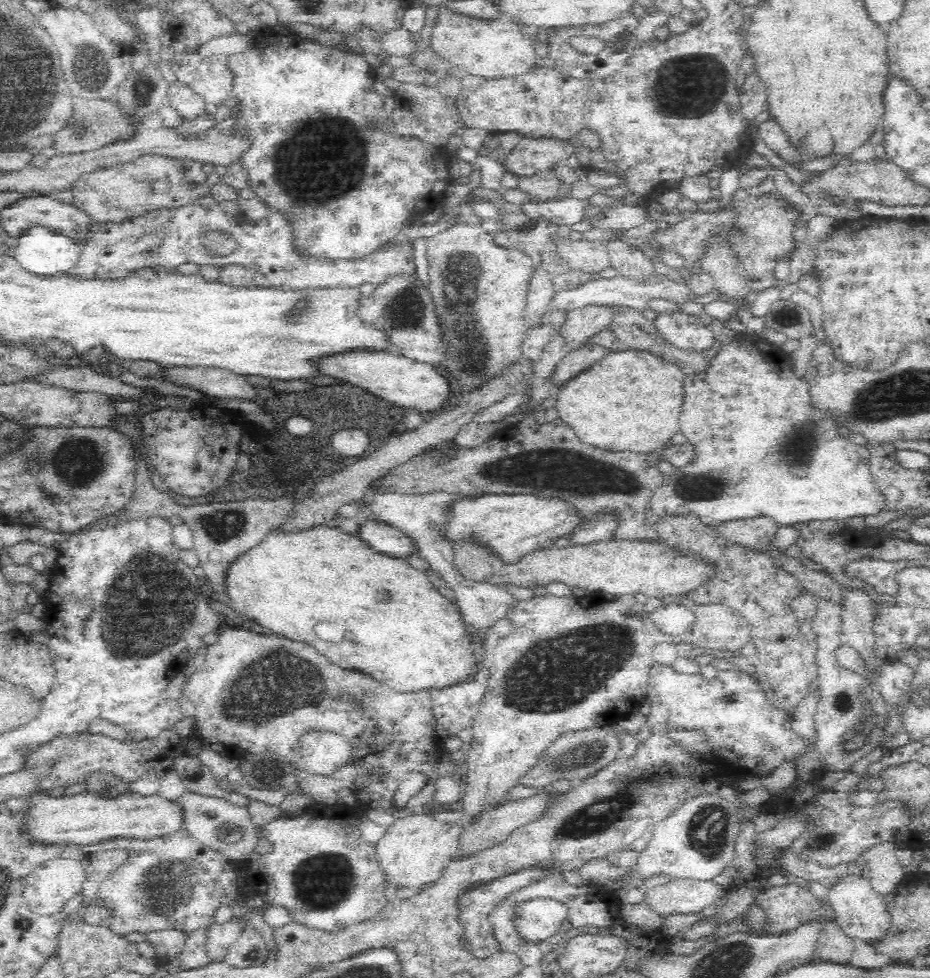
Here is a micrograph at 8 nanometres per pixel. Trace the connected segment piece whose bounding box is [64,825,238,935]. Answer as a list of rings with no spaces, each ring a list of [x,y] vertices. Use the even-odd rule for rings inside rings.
[[[181,825],[169,835],[146,839],[146,844],[142,844],[142,848],[146,848],[146,850],[132,850],[134,854],[127,855],[126,860],[122,864],[118,864],[105,880],[98,880],[98,892],[94,898],[86,906],[80,906],[74,912],[70,912],[64,918],[64,923],[86,923],[85,912],[92,907],[98,907],[98,909],[106,909],[106,913],[110,917],[108,929],[115,935],[132,934],[132,932],[149,934],[172,928],[189,933],[196,930],[198,926],[202,926],[204,922],[208,922],[214,908],[227,905],[236,907],[235,901],[234,904],[230,900],[228,901],[228,898],[238,896],[236,890],[232,892],[234,874],[230,872],[232,870],[230,859],[228,862],[228,858],[223,855],[223,852],[196,840],[188,828]]]

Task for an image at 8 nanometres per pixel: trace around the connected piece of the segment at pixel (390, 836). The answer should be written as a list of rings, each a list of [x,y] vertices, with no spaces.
[[[451,810],[395,819],[384,836],[374,844],[374,856],[384,882],[392,882],[400,888],[422,890],[439,880],[445,867],[454,860],[458,836],[466,821],[463,812]]]

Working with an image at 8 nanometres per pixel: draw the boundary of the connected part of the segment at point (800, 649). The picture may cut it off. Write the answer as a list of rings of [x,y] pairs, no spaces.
[[[561,418],[542,424],[538,421],[530,420],[530,422],[527,423],[514,423],[507,426],[503,430],[500,430],[496,434],[492,435],[488,440],[486,440],[486,442],[478,446],[459,447],[456,456],[450,462],[447,462],[443,467],[436,467],[436,463],[434,463],[430,457],[412,457],[404,464],[392,469],[391,472],[385,476],[385,480],[389,483],[384,485],[383,488],[378,488],[378,491],[382,489],[391,489],[398,490],[400,492],[434,492],[434,490],[445,490],[446,492],[470,492],[470,490],[474,490],[474,488],[478,488],[478,486],[483,486],[483,488],[487,488],[489,492],[493,492],[494,494],[500,494],[500,492],[502,492],[504,494],[534,494],[538,496],[561,498],[562,500],[568,500],[569,502],[576,503],[575,508],[580,511],[580,514],[584,516],[584,518],[592,517],[598,513],[612,515],[612,517],[614,517],[614,521],[616,521],[614,534],[615,538],[626,538],[630,540],[656,540],[657,538],[658,540],[665,541],[666,544],[677,545],[680,549],[689,549],[689,552],[697,552],[697,556],[704,556],[706,560],[712,560],[713,563],[717,565],[718,580],[714,580],[714,582],[704,585],[697,591],[690,592],[690,598],[694,599],[694,601],[698,604],[704,604],[704,606],[710,606],[710,604],[724,604],[724,606],[734,608],[734,610],[736,610],[736,616],[746,618],[746,622],[750,624],[751,634],[750,642],[744,646],[744,658],[742,658],[742,652],[728,652],[728,650],[724,650],[724,652],[710,650],[710,652],[714,654],[714,658],[716,659],[728,658],[728,660],[732,660],[736,667],[744,668],[744,672],[757,678],[761,688],[765,692],[765,697],[771,702],[771,704],[777,709],[783,710],[787,714],[790,714],[790,712],[795,709],[795,706],[800,702],[800,700],[802,700],[802,698],[804,698],[804,696],[806,696],[806,694],[808,694],[808,692],[812,692],[812,690],[819,688],[819,673],[817,672],[817,637],[815,636],[809,622],[801,622],[792,615],[791,603],[798,596],[804,594],[805,590],[803,589],[803,586],[800,585],[800,582],[798,582],[796,578],[790,576],[786,571],[778,569],[778,567],[774,566],[774,561],[772,561],[768,555],[722,539],[722,537],[720,537],[720,535],[712,529],[711,525],[704,524],[701,517],[693,512],[684,512],[680,515],[674,515],[670,512],[658,512],[658,516],[652,519],[653,505],[651,500],[653,498],[653,494],[658,490],[658,487],[664,482],[665,479],[665,476],[656,470],[658,462],[655,461],[655,457],[655,454],[640,454],[633,453],[632,451],[612,452],[603,448],[598,448],[592,444],[586,444],[585,441],[577,435],[573,425],[568,424]]]

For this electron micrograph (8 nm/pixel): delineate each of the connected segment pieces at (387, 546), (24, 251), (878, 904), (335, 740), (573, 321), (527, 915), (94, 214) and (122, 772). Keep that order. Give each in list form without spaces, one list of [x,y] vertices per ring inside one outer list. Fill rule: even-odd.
[[[367,519],[363,522],[360,537],[374,550],[398,559],[418,555],[417,545],[405,532],[383,522]]]
[[[49,225],[26,228],[16,239],[15,250],[10,252],[20,266],[30,272],[36,270],[40,276],[70,270],[78,263],[80,254],[81,243],[77,239]]]
[[[866,877],[842,880],[842,884],[829,890],[828,902],[834,911],[833,924],[846,937],[852,939],[852,942],[862,941],[866,945],[874,946],[884,942],[891,923],[891,914],[887,911],[883,898],[876,894]]]
[[[311,735],[301,740],[301,759],[310,773],[328,776],[348,765],[350,744],[342,736]]]
[[[590,304],[567,314],[565,323],[557,332],[573,346],[573,350],[584,342],[588,336],[596,334],[604,326],[611,324],[616,306],[612,304]]]
[[[536,899],[536,906],[524,903],[517,908],[517,930],[524,939],[536,942],[558,932],[566,918],[566,907],[554,899]]]
[[[158,154],[140,155],[126,162],[114,162],[107,168],[84,174],[75,182],[69,189],[72,192],[72,204],[84,211],[92,221],[110,223],[122,222],[130,216],[138,216],[154,209],[180,208],[211,193],[212,187],[206,183],[207,176],[202,170],[202,165],[203,163],[198,160]]]
[[[170,728],[156,738],[142,742],[127,742],[108,736],[78,733],[70,738],[56,738],[27,758],[25,768],[38,764],[46,758],[57,758],[52,772],[41,782],[40,790],[50,790],[58,786],[74,786],[88,780],[92,775],[114,775],[125,783],[136,782],[150,774],[162,780],[168,773],[175,772],[176,761],[188,757],[187,739],[180,738],[177,728]]]

